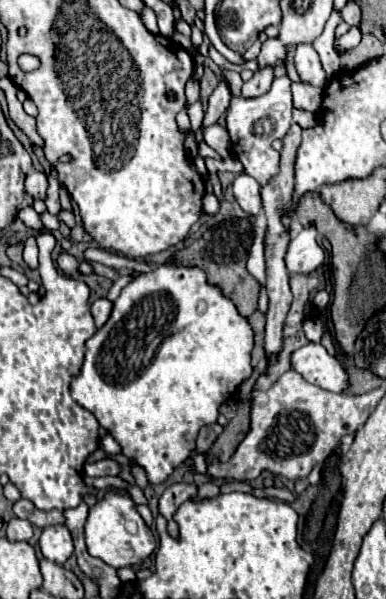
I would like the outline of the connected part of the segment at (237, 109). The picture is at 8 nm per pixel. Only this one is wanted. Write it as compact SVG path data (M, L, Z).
M280 76L274 80L270 92L256 96L256 98L242 98L232 96L230 106L226 110L226 128L232 140L232 152L236 160L242 162L244 172L252 176L260 188L270 182L278 174L280 164L280 152L272 148L272 142L276 138L284 138L292 122L292 92L290 92L290 80L288 76Z

